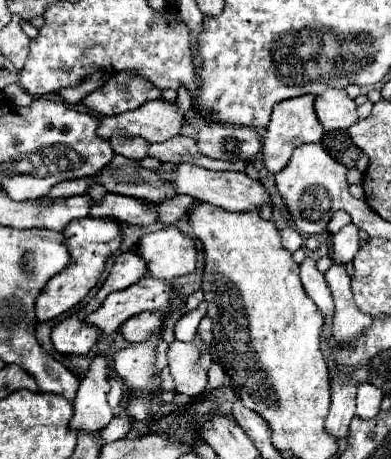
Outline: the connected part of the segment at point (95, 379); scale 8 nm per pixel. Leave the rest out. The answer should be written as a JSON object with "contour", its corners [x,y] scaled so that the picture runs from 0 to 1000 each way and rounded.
{"contour":[[[246,773],[230,791],[230,804],[220,808],[215,826],[205,826],[205,847],[189,869],[189,904],[179,917],[184,935],[199,939],[261,939],[281,913],[292,908],[281,882],[276,882],[276,852],[281,852],[281,795],[271,773]]]}

